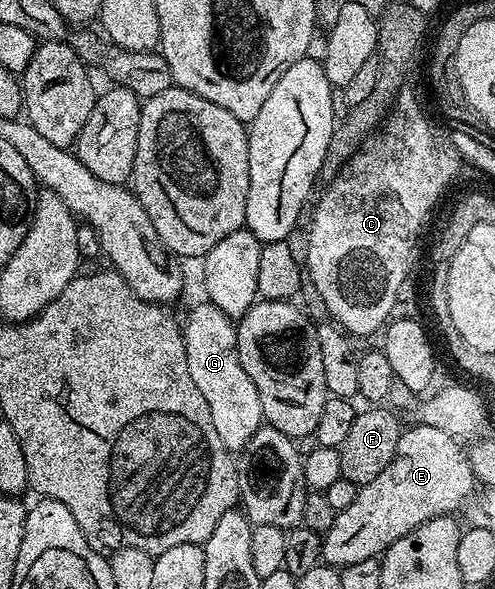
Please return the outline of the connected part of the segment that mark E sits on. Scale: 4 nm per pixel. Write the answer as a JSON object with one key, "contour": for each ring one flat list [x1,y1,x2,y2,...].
{"contour":[[414,424,415,427,400,434,397,453,371,482,360,486,358,495,352,505,336,514,333,525,323,535,322,560,328,566,342,569,358,561,378,558,397,540,411,532,417,525,433,520,438,516,454,514,469,501,467,500,477,488,477,480,472,471,470,456,461,449,462,444,454,435,432,426]]}

